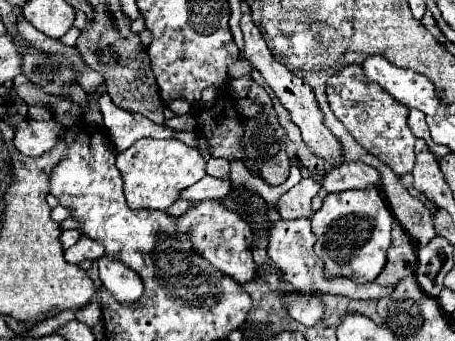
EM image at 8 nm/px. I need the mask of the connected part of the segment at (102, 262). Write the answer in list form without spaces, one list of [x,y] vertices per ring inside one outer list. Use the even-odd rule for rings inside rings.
[[[106,256],[98,260],[98,266],[100,266],[100,280],[104,288],[110,290],[118,302],[138,304],[138,300],[144,294],[144,284],[136,272],[126,268],[122,262],[110,260]]]

